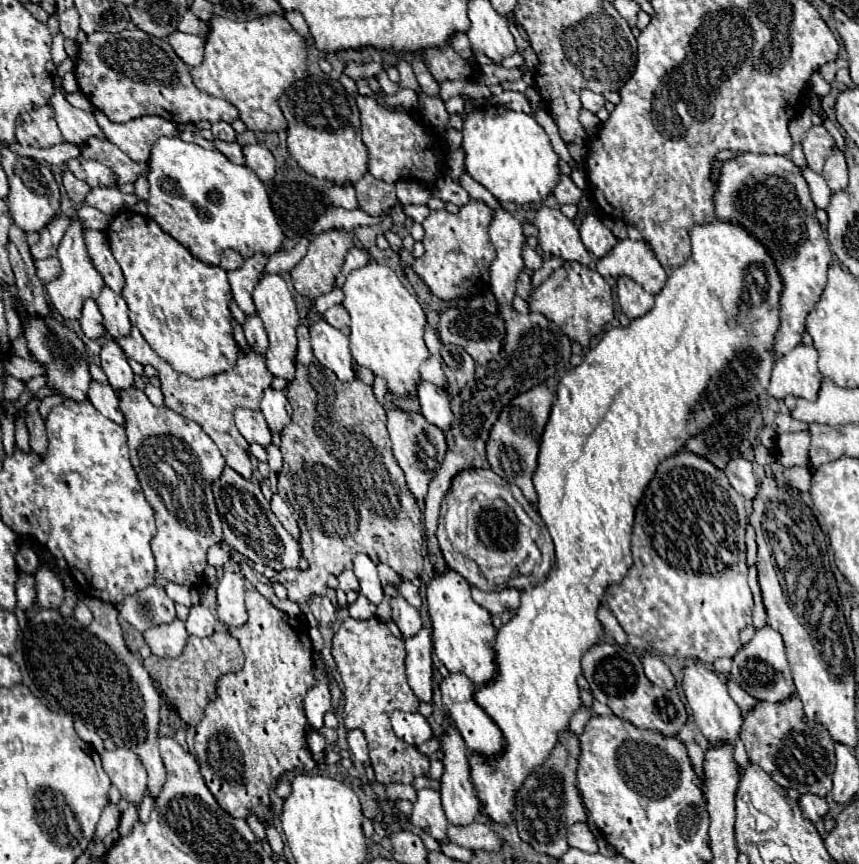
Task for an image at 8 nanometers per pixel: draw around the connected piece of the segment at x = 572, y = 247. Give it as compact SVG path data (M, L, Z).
M547 206L537 210L535 226L539 228L539 246L545 254L569 262L577 260L579 264L595 270L595 258L591 258L591 252L583 246L579 230L559 210Z

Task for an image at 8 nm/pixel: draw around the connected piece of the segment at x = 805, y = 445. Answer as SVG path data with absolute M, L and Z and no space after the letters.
M789 432L777 436L777 460L783 466L807 466L809 442L809 432Z

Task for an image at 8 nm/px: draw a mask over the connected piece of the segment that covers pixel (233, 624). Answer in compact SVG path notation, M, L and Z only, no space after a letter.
M225 572L217 586L217 616L229 628L241 628L247 620L243 604L245 586L239 572Z

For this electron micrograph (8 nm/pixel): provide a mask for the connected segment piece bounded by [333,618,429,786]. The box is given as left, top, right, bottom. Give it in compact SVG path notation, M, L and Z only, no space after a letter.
M347 618L333 636L333 658L345 684L345 728L347 732L359 728L365 734L377 782L385 786L395 782L411 784L415 776L425 776L429 772L429 758L397 738L389 724L393 710L417 712L421 704L405 678L403 640L395 638L389 626L377 618Z

